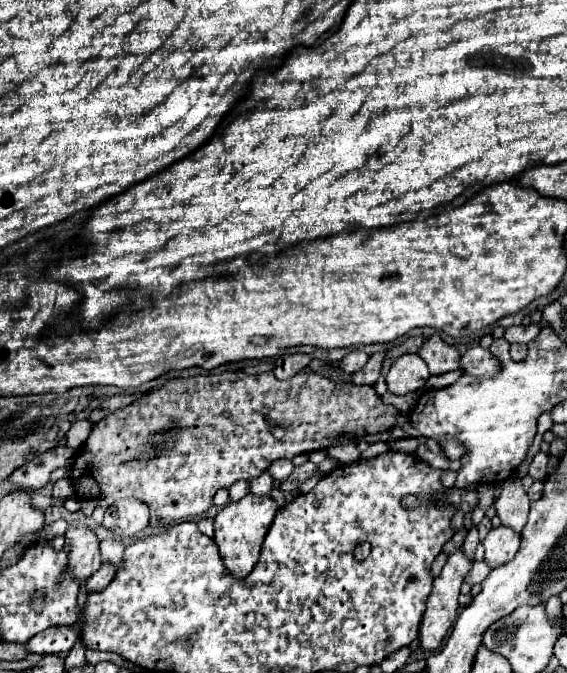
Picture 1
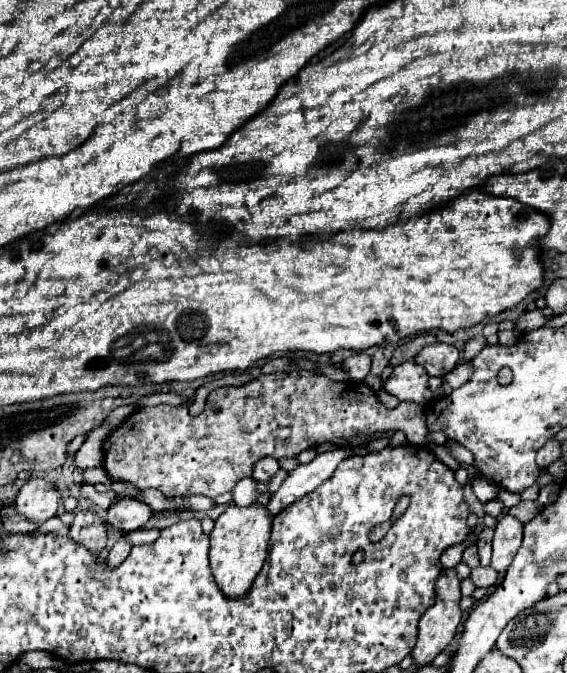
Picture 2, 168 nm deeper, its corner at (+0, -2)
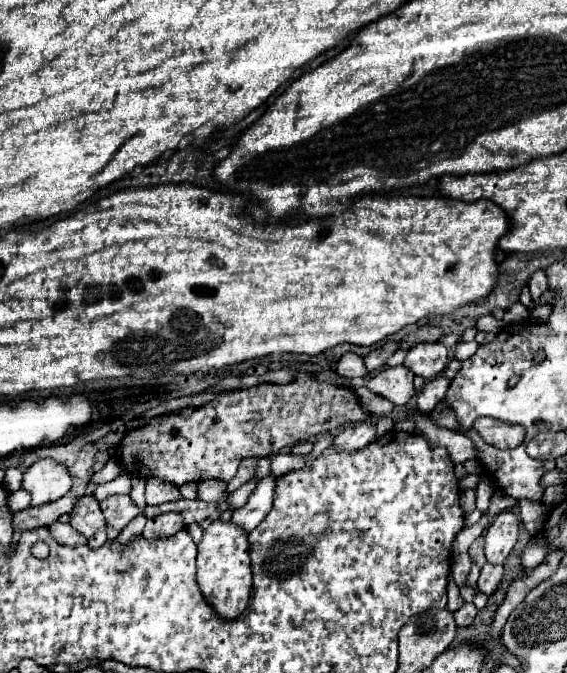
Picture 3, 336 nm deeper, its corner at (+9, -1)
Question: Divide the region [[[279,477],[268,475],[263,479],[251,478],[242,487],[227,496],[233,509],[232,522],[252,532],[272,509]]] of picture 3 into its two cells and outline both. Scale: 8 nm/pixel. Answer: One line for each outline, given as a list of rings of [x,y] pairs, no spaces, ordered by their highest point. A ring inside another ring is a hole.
[[[270,474],[260,479],[245,505],[233,510],[232,522],[240,525],[246,533],[252,532],[272,509],[278,478]]]
[[[251,478],[247,483],[242,485],[242,487],[229,494],[226,498],[229,502],[229,509],[236,510],[243,507],[247,502],[247,499],[250,498],[250,494],[253,493],[254,489],[256,489],[258,482],[259,479]]]

